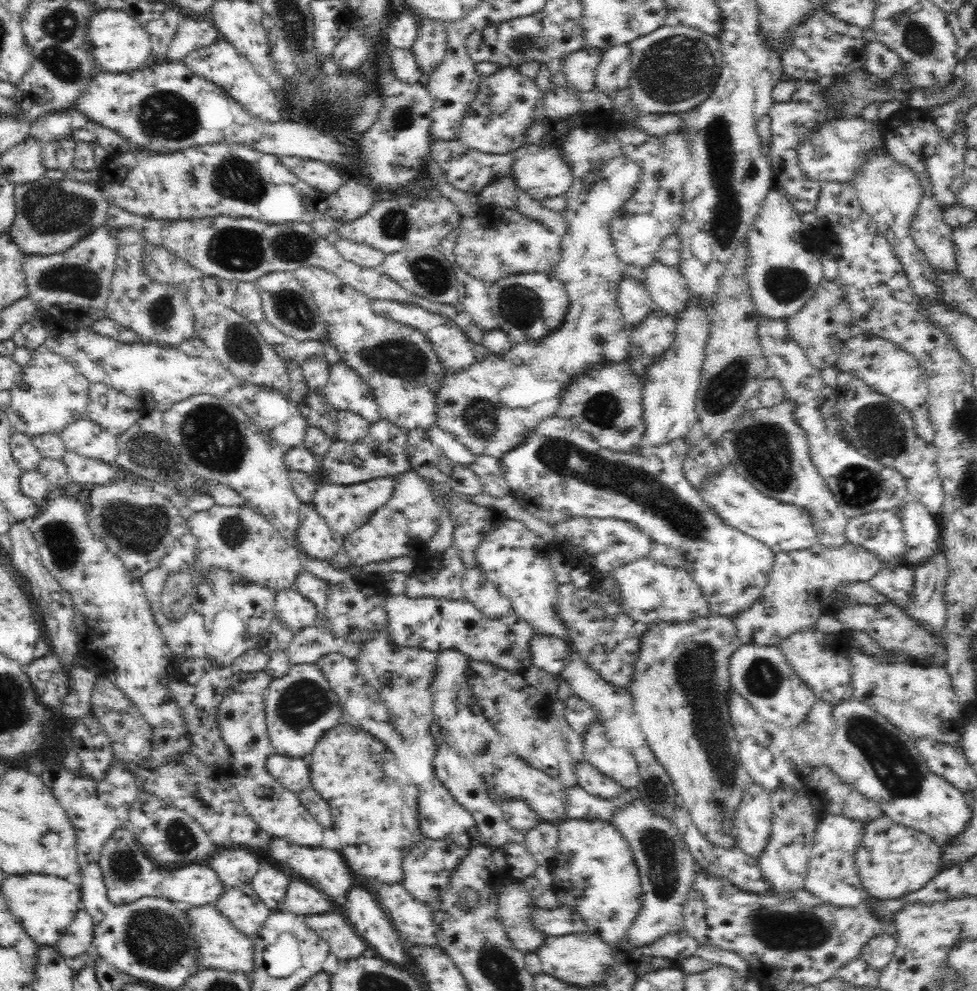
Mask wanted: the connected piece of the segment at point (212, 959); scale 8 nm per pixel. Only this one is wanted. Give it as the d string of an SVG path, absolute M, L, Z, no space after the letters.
M212 904L196 907L187 907L189 920L191 921L190 933L198 943L198 964L201 967L212 968L216 970L225 970L226 972L238 972L249 975L255 969L254 941L252 936L240 932L230 923Z

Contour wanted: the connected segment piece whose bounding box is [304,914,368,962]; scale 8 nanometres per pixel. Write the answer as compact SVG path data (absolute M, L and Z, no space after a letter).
M338 914L308 915L304 918L306 925L312 927L324 940L328 940L331 956L336 956L336 962L338 958L355 959L366 952L368 944L356 936L354 927L346 918Z

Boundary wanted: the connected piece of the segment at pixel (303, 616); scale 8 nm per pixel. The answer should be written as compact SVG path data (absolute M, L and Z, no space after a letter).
M295 588L275 594L274 616L293 633L314 625L319 619L315 604Z

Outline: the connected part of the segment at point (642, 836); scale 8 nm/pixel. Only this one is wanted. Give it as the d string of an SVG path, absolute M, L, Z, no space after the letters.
M639 798L618 809L610 822L630 846L642 882L640 912L636 922L628 928L628 943L636 947L644 946L656 942L669 932L685 930L683 904L696 880L698 865L678 827L672 820L652 813L648 805Z

